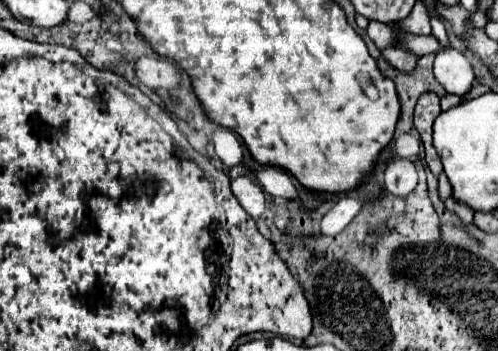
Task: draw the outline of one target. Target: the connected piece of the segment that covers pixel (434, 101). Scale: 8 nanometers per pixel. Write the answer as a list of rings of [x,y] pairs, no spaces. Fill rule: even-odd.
[[[427,92],[419,98],[417,106],[415,106],[415,128],[419,130],[421,134],[421,140],[423,140],[423,146],[425,146],[425,160],[427,164],[437,164],[439,162],[439,156],[433,148],[433,142],[431,142],[431,134],[433,134],[433,122],[435,118],[439,116],[439,98],[437,94],[433,92]]]

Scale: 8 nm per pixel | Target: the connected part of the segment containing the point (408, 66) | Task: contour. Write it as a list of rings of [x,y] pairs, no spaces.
[[[391,46],[383,52],[383,56],[399,70],[407,72],[407,70],[413,70],[415,68],[415,62],[417,62],[417,56],[409,54],[405,48],[397,48],[397,46]]]

